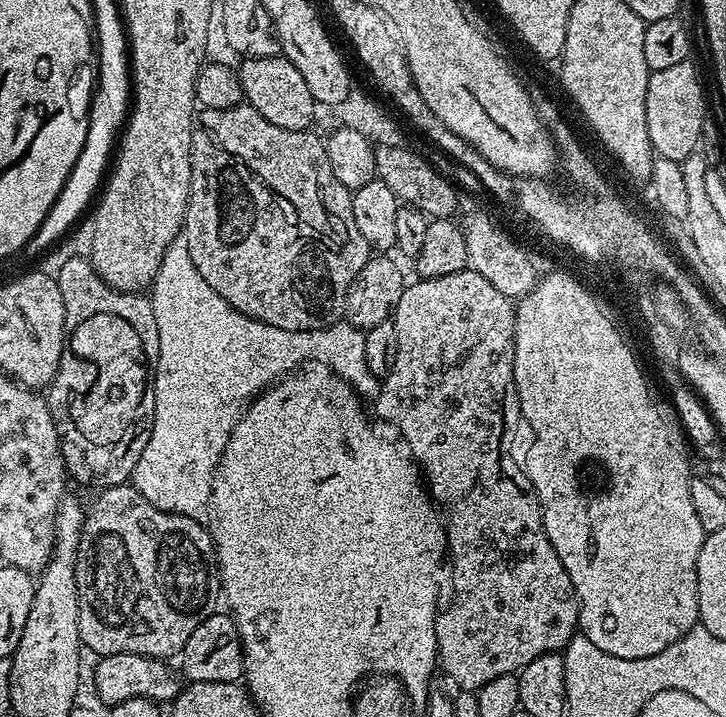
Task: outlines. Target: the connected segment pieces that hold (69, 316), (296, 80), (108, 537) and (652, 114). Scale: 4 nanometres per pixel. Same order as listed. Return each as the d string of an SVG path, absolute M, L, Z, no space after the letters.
M76 256L61 266L56 276L56 284L62 290L62 302L64 303L64 322L76 322L94 312L96 320L102 320L102 316L120 318L126 314L134 324L140 324L144 328L146 340L158 340L158 322L154 322L154 310L152 301L147 295L140 292L121 292L118 288L111 288L110 285L96 273L96 268L91 259Z
M283 54L253 56L243 63L238 68L243 99L251 108L258 110L258 114L262 114L266 122L274 122L274 126L299 132L313 127L312 119L318 111L316 99L310 94L310 86L306 86L306 78L298 74L296 67Z
M131 483L104 488L101 496L87 509L84 530L80 533L80 550L76 557L78 586L78 630L80 643L96 652L97 657L110 654L142 654L153 660L179 657L186 638L194 634L201 620L217 611L212 580L208 577L208 555L214 552L213 533L204 529L194 516L158 510Z
M691 59L678 62L678 66L669 66L666 70L648 73L646 86L646 126L650 130L652 151L659 158L670 158L683 162L691 152L701 147L700 135L704 132L704 84L700 81L700 72L692 65Z

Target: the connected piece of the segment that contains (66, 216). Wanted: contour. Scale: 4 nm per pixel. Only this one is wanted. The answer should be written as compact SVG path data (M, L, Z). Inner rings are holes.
M128 42L123 46L96 46L96 53L97 87L93 91L91 109L88 111L86 141L83 143L78 161L75 162L71 174L59 192L59 197L41 224L38 238L46 246L60 239L62 234L77 222L82 212L88 206L91 207L101 189L105 174L109 171L118 137L127 125L130 115L132 91Z

